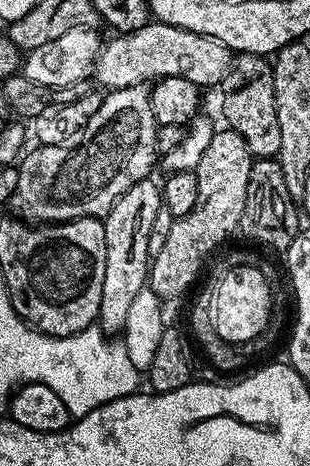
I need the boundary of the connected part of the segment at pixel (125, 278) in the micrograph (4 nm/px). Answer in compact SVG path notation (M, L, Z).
M153 178L141 179L128 193L124 193L116 201L113 209L104 216L106 224L106 260L104 261L104 289L100 293L100 309L97 322L107 333L121 332L124 321L128 318L128 309L136 298L136 293L144 290L150 274L150 260L148 253L148 233L152 233L152 221L156 221L156 213L162 208L162 193L159 184Z

